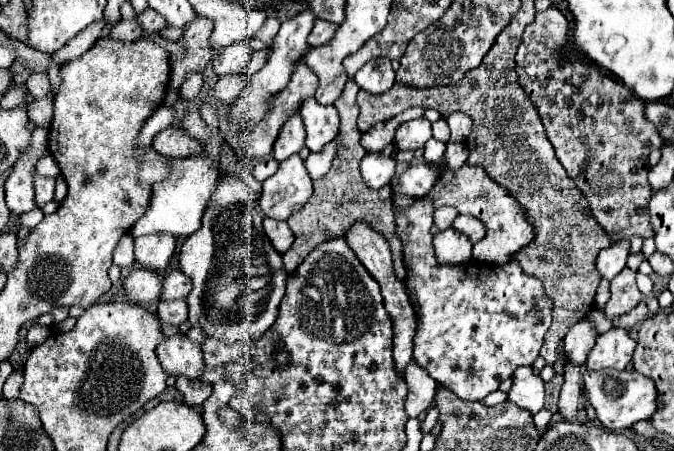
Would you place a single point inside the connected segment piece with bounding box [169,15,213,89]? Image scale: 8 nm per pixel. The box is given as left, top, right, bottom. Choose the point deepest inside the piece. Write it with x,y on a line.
198,50

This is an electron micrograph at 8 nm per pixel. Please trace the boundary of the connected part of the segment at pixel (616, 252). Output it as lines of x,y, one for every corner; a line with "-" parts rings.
627,239
613,243
613,247
607,247
597,257
597,271
601,271
603,279
613,279
625,265
629,257
631,243

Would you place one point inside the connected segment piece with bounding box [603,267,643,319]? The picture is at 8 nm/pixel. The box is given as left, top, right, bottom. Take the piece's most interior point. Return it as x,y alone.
624,294

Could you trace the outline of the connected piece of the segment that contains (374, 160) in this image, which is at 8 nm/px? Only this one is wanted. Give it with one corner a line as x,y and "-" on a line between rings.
365,153
359,167
361,167
363,181
371,189
381,189
389,185
391,177
395,175
395,159
387,155
379,155
379,153

